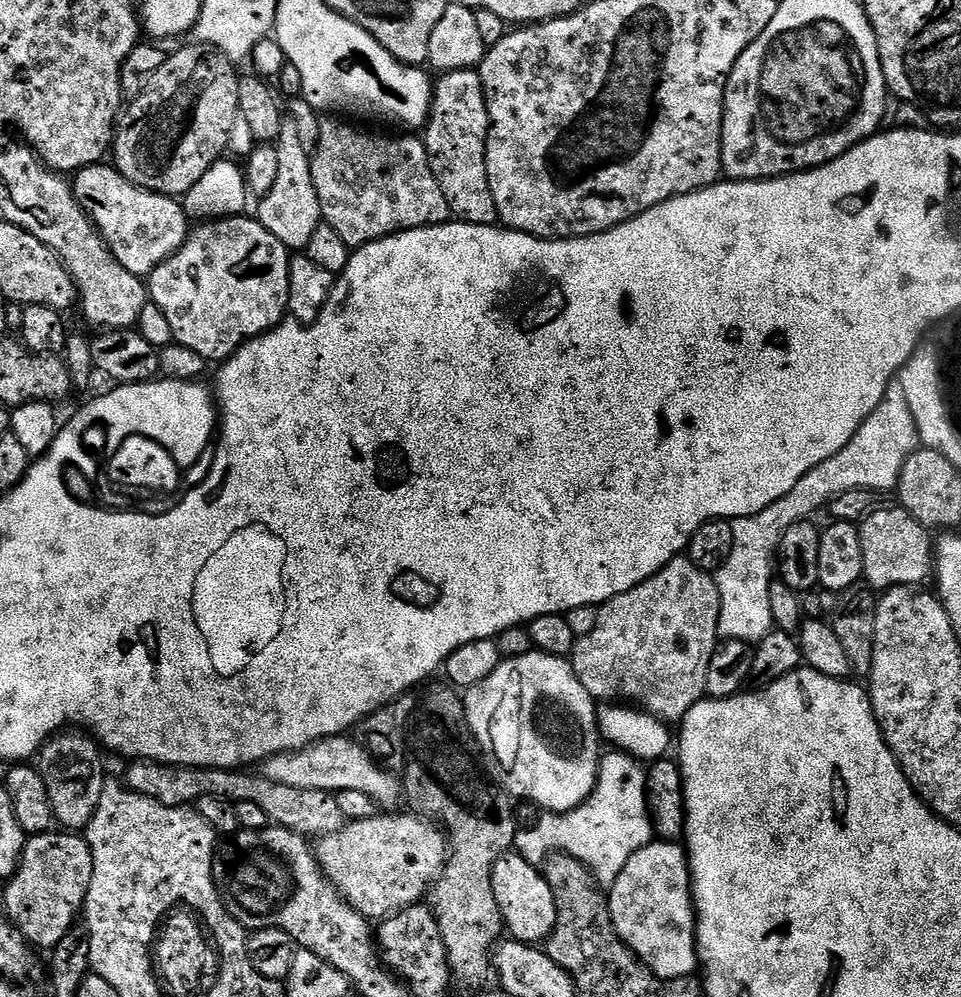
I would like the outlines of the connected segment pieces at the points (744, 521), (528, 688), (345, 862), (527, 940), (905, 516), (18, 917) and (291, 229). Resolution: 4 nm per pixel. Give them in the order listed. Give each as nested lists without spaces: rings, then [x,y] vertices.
[[[893,386],[886,390],[874,414],[858,426],[854,438],[850,438],[850,442],[834,454],[834,458],[826,458],[826,462],[814,466],[814,470],[805,474],[786,498],[778,498],[778,502],[766,506],[766,510],[758,510],[758,514],[733,520],[734,550],[730,550],[730,558],[726,558],[726,562],[722,562],[720,569],[714,573],[720,595],[720,640],[741,640],[755,646],[774,630],[770,614],[770,586],[782,534],[786,534],[790,526],[803,520],[811,521],[819,508],[827,509],[832,500],[838,498],[838,494],[846,494],[846,490],[891,493],[902,474],[902,466],[906,466],[906,458],[920,447],[920,435],[914,414],[910,414],[910,402],[906,402],[906,394],[900,387]]]
[[[533,650],[522,657],[501,659],[498,670],[463,693],[468,725],[480,745],[504,771],[502,783],[517,801],[529,800],[545,813],[568,812],[596,788],[600,773],[602,737],[597,701],[578,682],[571,663],[563,656],[548,656]]]
[[[377,814],[365,820],[345,823],[342,830],[321,836],[314,844],[316,860],[325,878],[337,888],[341,898],[369,922],[383,921],[396,915],[401,908],[421,903],[429,895],[432,885],[440,879],[450,855],[448,838],[441,825],[429,822],[420,814],[396,815],[400,814]]]
[[[513,850],[498,858],[494,866],[494,896],[498,898],[498,908],[504,918],[507,935],[523,944],[540,946],[558,922],[558,906],[554,906],[554,890],[546,882],[543,871],[537,865],[526,862],[526,858]]]
[[[899,506],[877,507],[876,511],[859,525],[864,559],[864,580],[873,590],[920,586],[934,572],[934,540],[929,529],[923,528],[910,513]]]
[[[49,830],[37,836],[28,836],[24,841],[24,856],[20,859],[20,868],[7,881],[4,896],[8,899],[6,911],[11,923],[25,936],[28,943],[37,949],[51,950],[66,938],[69,932],[77,927],[76,916],[84,911],[88,900],[88,891],[94,878],[94,854],[83,835],[71,831]]]
[[[291,118],[285,119],[274,146],[278,150],[278,179],[270,194],[259,201],[258,219],[261,226],[270,230],[270,234],[274,234],[274,238],[278,238],[278,242],[285,244],[288,249],[304,250],[307,249],[314,230],[318,230],[324,219],[318,190],[314,188],[312,156],[306,146],[302,146],[302,141],[298,138],[298,126],[294,126]]]

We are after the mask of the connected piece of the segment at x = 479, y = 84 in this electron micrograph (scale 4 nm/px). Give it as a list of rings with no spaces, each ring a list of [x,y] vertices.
[[[471,68],[443,73],[439,79],[432,93],[432,114],[422,132],[432,173],[438,186],[442,186],[442,194],[446,194],[449,213],[457,221],[495,225],[500,215],[486,170],[489,122],[484,83],[479,71]]]

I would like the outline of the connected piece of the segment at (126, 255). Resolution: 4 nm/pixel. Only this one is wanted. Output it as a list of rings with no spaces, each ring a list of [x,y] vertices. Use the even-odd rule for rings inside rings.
[[[101,162],[80,169],[71,181],[72,192],[82,210],[96,224],[112,256],[118,258],[130,274],[147,278],[186,243],[190,219],[179,199],[135,188],[115,167],[106,165]]]

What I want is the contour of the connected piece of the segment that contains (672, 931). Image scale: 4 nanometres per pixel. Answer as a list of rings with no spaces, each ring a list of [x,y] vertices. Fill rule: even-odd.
[[[653,842],[648,844],[626,866],[622,866],[622,874],[612,883],[612,887],[607,889],[608,905],[610,906],[610,918],[614,922],[614,930],[626,942],[626,946],[635,954],[640,961],[650,969],[658,978],[663,980],[677,980],[683,976],[691,977],[692,971],[697,971],[698,957],[696,955],[696,906],[692,899],[692,876],[688,873],[688,853],[679,843],[676,842]]]

